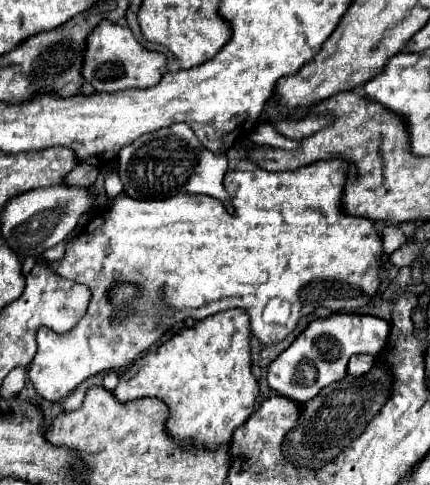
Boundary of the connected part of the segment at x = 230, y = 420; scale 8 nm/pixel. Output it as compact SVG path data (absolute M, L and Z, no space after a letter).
M225 310L215 316L209 316L197 322L191 328L181 330L167 342L163 342L155 352L147 352L141 356L133 366L129 366L121 378L119 386L113 390L115 398L121 402L155 396L169 406L169 420L167 430L173 438L179 440L193 440L203 444L209 450L231 442L233 430L241 426L255 408L255 400L259 394L259 384L251 372L251 330L249 330L249 314L245 310Z

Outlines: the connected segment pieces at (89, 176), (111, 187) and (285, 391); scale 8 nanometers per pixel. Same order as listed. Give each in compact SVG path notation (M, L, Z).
M85 162L85 164L77 164L77 168L67 174L67 184L69 186L91 186L97 178L97 166Z
M109 172L104 181L109 203L123 191L123 184L117 172Z
M331 314L327 318L315 318L297 338L295 342L267 368L267 382L269 386L279 392L281 396L287 396L295 402L307 402L319 394L323 386L329 386L331 382L337 382L347 372L347 362L353 354L371 354L377 356L385 348L389 340L389 324L383 318L377 316L365 316L365 314Z

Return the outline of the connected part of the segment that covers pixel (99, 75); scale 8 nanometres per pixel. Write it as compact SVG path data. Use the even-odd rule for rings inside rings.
M101 22L87 38L83 76L97 92L119 92L127 88L151 88L161 80L161 68L167 58L159 52L145 50L129 26Z

